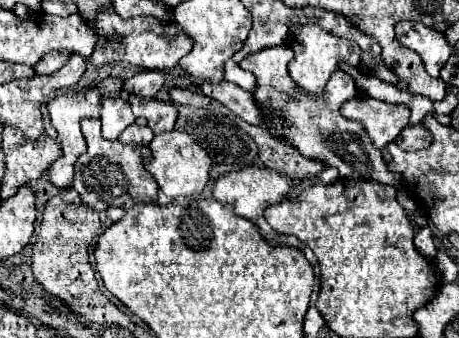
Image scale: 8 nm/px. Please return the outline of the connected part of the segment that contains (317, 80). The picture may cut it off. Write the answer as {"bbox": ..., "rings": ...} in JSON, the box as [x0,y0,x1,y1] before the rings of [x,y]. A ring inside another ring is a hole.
{"bbox":[288,25,362,95],"rings":[[[304,25],[298,31],[290,31],[288,35],[288,45],[296,51],[294,61],[290,63],[290,77],[296,83],[298,91],[306,93],[306,95],[322,95],[326,89],[326,83],[330,79],[330,75],[334,71],[340,69],[340,63],[348,63],[350,67],[360,71],[362,59],[360,59],[360,49],[356,43],[342,39],[342,37],[334,37],[330,33],[326,33],[322,27],[318,25]],[[358,49],[358,55],[356,55]]]}

